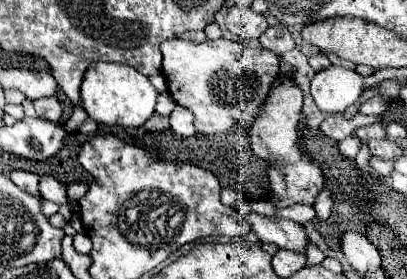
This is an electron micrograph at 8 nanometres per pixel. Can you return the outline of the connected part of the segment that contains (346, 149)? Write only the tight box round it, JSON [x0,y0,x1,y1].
[338,138,360,158]

